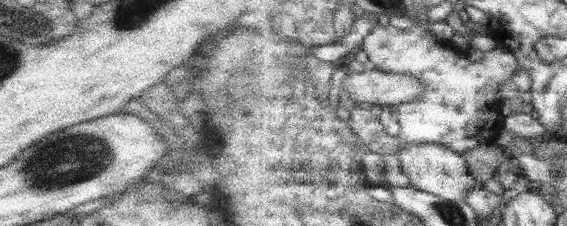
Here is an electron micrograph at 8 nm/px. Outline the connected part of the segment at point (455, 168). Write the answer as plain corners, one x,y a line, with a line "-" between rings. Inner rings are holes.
433,143
405,145
403,150
397,152
397,157
401,161
401,171
409,177
411,186
443,200
453,202
465,200
469,191
482,186
471,177
464,157
445,146

